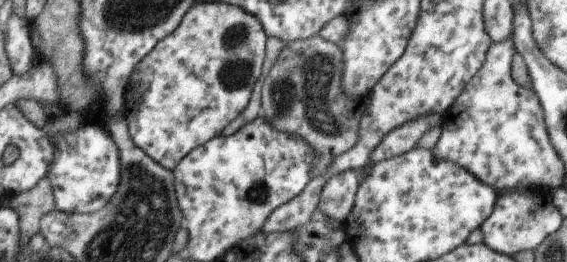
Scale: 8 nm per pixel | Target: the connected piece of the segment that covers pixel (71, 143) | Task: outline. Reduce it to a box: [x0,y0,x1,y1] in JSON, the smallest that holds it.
[48,123,122,214]

